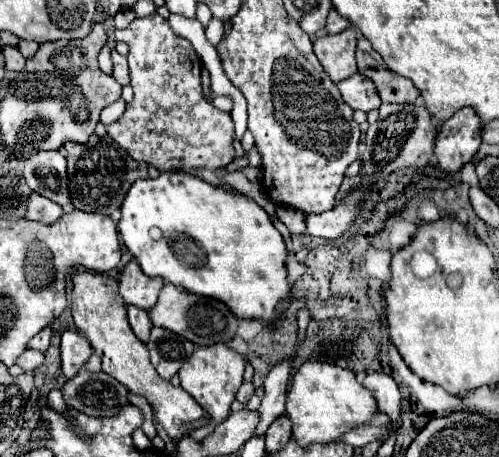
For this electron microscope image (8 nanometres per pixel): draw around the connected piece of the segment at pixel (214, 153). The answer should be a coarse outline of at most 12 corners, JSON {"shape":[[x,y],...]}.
{"shape":[[158,16],[116,30],[134,98],[108,134],[158,170],[234,160],[202,62]]}

